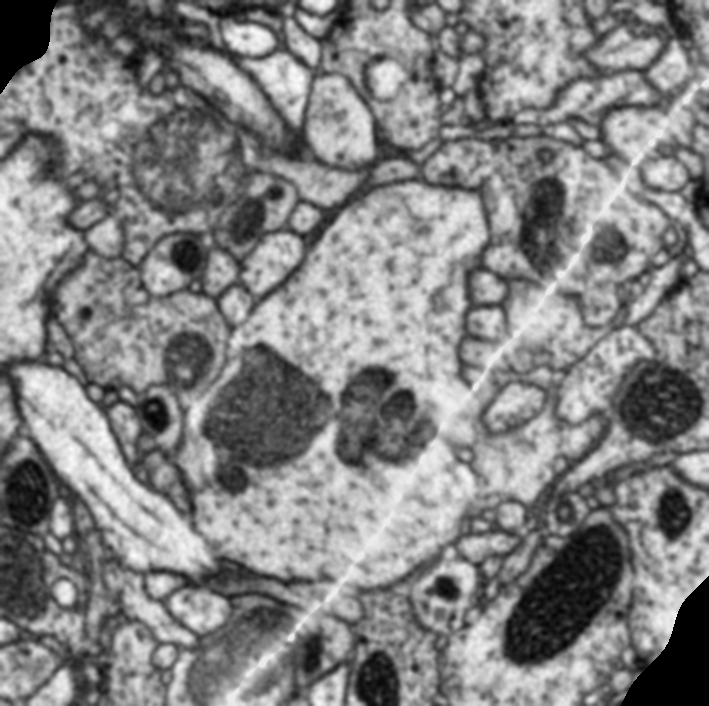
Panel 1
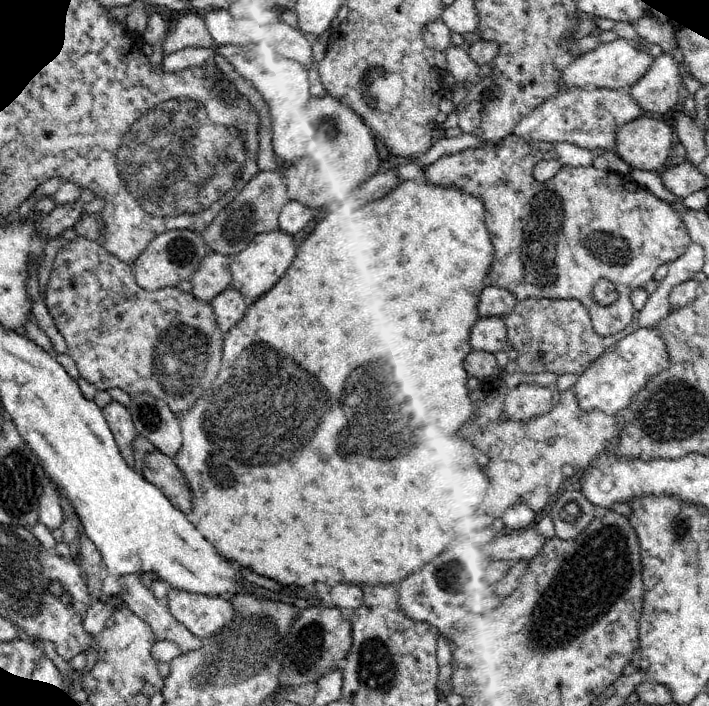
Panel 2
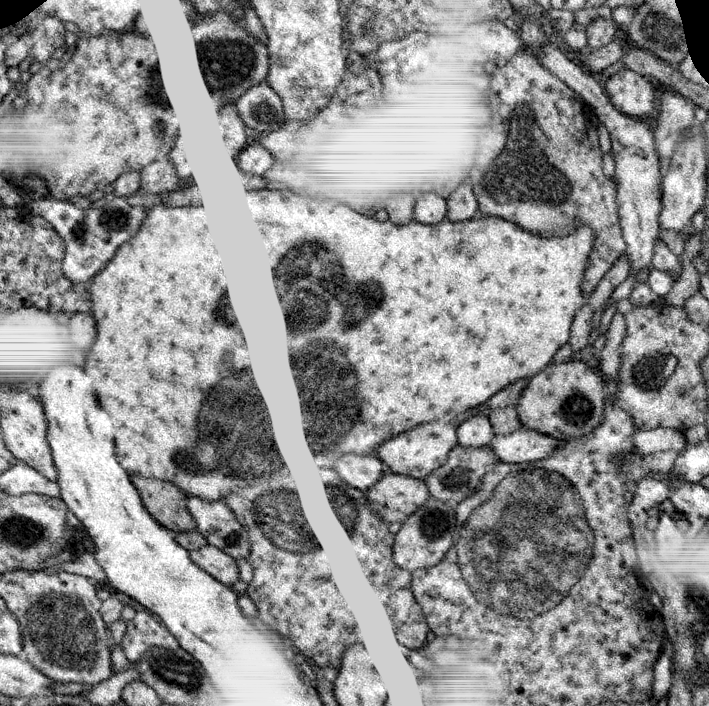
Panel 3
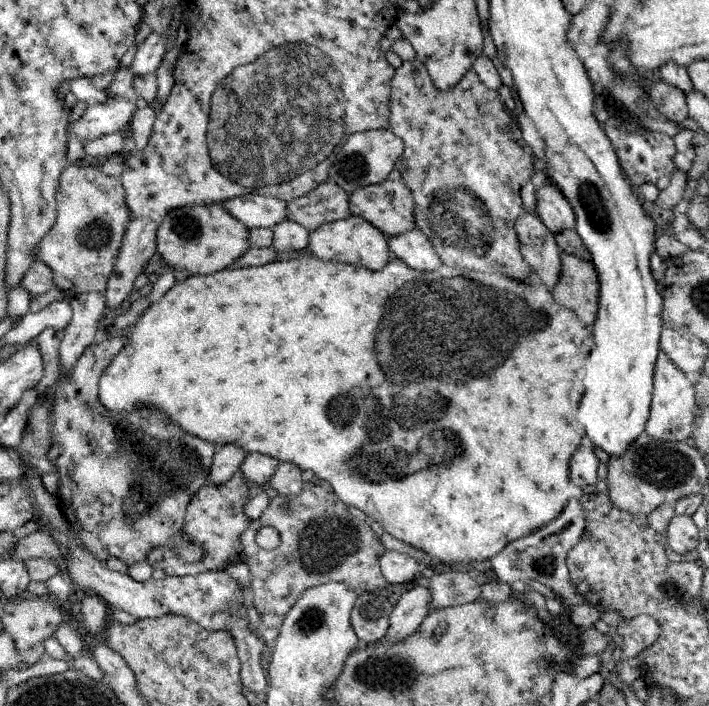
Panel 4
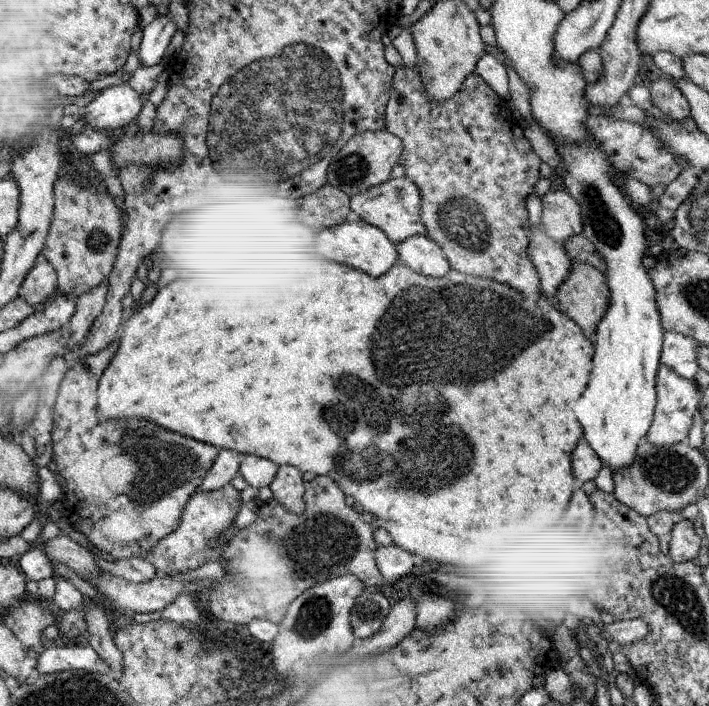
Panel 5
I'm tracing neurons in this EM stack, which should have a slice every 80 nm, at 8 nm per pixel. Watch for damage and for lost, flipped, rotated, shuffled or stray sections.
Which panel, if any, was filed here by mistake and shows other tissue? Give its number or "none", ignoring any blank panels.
none

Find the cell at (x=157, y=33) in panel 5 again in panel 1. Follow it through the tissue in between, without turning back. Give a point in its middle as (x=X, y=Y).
(x=249, y=40)

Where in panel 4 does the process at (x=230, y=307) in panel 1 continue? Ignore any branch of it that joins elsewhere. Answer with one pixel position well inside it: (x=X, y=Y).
(x=418, y=252)

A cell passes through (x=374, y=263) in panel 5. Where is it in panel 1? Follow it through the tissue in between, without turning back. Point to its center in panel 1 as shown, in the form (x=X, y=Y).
(x=275, y=258)

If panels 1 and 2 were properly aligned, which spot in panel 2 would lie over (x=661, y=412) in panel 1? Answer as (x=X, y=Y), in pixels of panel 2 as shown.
(x=668, y=417)

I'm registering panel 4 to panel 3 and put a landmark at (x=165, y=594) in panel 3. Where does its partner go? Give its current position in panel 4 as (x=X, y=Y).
(x=608, y=193)

